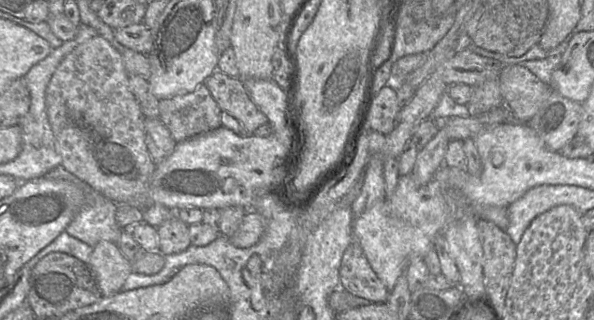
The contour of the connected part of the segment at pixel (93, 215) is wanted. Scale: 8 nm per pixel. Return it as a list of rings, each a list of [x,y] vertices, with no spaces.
[[[62,164],[49,171],[44,177],[71,182],[82,191],[82,203],[66,228],[70,236],[93,248],[102,240],[118,245],[124,231],[116,221],[118,204],[67,171]]]

